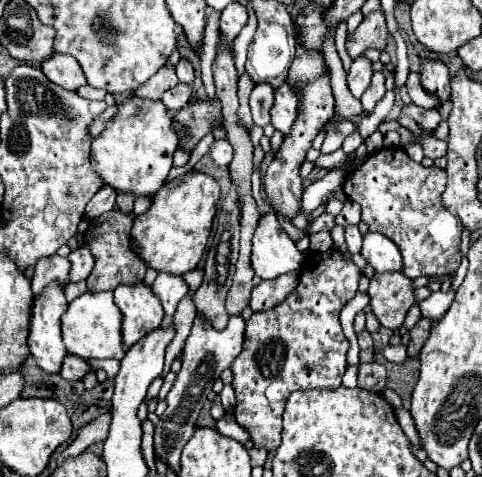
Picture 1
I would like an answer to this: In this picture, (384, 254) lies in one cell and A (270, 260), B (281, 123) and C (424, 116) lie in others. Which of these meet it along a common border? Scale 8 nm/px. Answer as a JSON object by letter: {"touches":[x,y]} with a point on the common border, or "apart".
{"A":"apart","B":"apart","C":"apart"}

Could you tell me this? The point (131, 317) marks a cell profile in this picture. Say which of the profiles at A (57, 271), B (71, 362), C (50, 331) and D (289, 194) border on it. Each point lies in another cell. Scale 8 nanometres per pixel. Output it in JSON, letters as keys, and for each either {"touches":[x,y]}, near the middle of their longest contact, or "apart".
{"A":"apart","B":"apart","C":"apart","D":"apart"}

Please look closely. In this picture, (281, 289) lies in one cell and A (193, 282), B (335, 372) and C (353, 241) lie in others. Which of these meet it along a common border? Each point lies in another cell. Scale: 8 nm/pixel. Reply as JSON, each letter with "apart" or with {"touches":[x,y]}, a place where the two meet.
{"A":"apart","B":{"touches":[282,300]},"C":"apart"}

